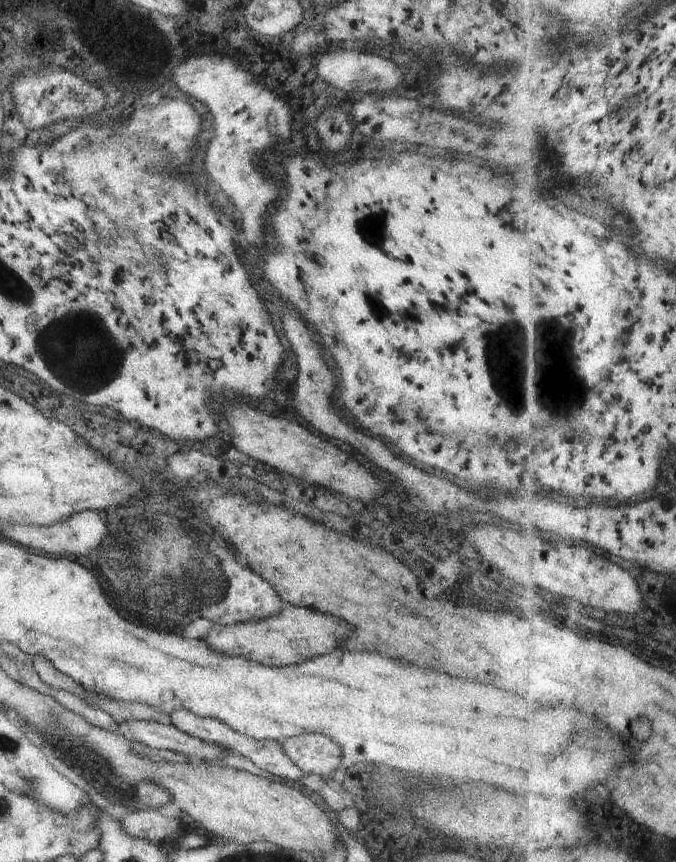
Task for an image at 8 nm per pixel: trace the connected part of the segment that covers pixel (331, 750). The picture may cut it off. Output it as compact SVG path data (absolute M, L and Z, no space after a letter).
M310 733L284 739L281 745L302 772L324 776L341 766L343 750L329 736Z

